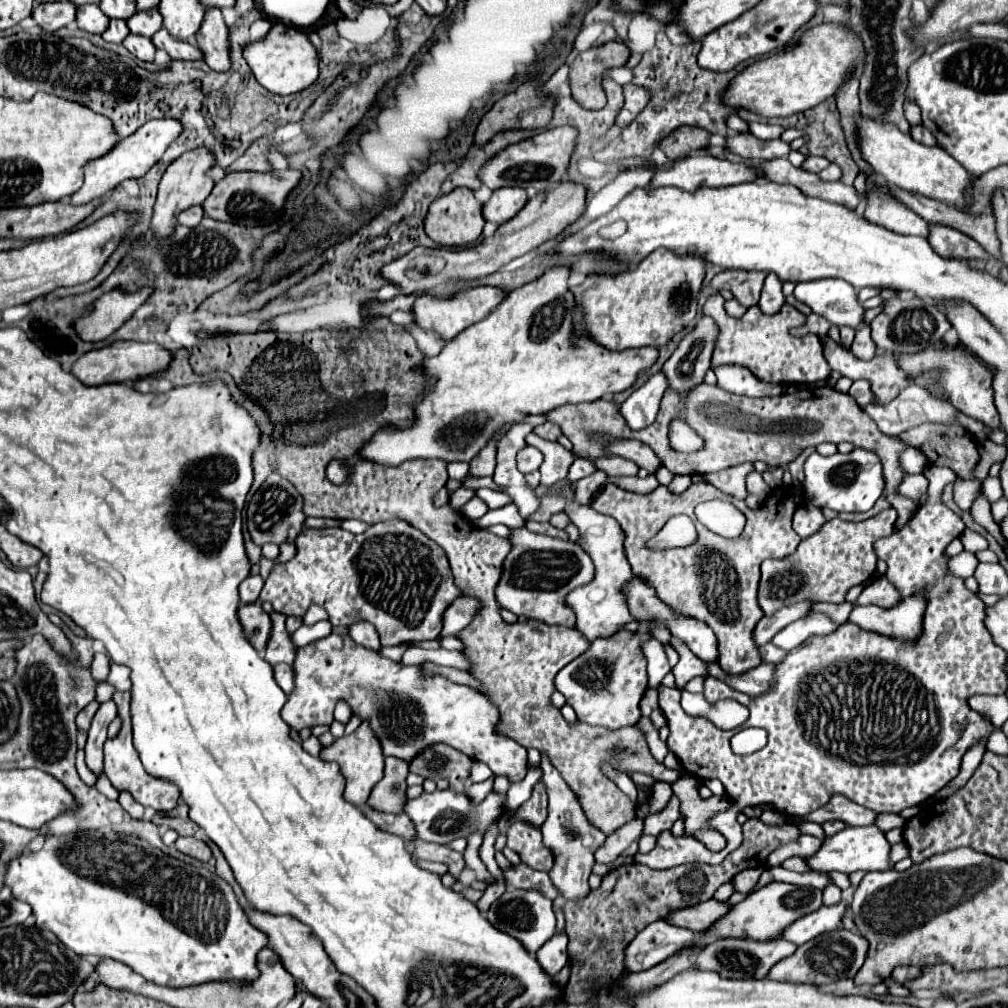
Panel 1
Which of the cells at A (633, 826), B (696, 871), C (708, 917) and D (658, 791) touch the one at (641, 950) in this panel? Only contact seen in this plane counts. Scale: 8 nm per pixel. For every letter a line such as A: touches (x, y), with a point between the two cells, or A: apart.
A: apart
B: touches (635, 938)
C: touches (681, 926)
D: apart

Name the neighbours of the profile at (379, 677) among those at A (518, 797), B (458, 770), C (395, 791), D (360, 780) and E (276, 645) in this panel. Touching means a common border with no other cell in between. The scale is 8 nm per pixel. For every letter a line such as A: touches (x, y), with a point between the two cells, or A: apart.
A: touches (522, 779)
B: touches (436, 743)
C: touches (398, 758)
D: touches (375, 735)
E: touches (294, 655)

